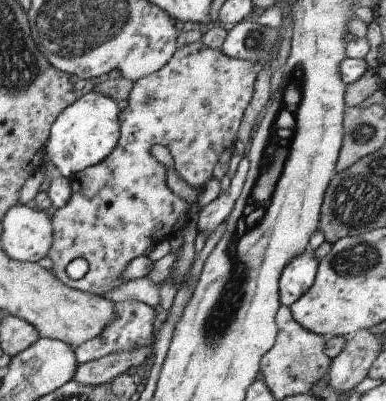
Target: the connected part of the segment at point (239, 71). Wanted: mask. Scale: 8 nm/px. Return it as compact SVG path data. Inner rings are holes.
M201 40L197 42L192 42L183 46L178 46L173 52L173 56L169 59L169 62L162 66L159 70L156 70L150 75L144 76L139 80L135 80L132 84L130 93L128 94L127 106L123 110L120 110L118 118L118 127L119 127L119 136L117 144L113 147L113 150L105 156L100 163L94 164L90 167L85 167L83 170L76 172L73 175L68 176L68 181L71 185L71 196L69 200L61 207L53 212L53 215L50 216L50 226L52 228L52 241L46 256L51 259L52 262L52 272L55 276L68 287L79 289L80 291L90 292L94 295L101 295L107 292L109 289L115 288L115 286L124 283L126 281L121 281L119 275L121 271L125 268L126 264L136 256L143 254L143 251L147 246L155 244L161 239L168 239L173 234L173 228L171 225L178 216L184 215L184 222L186 218L185 209L187 204L184 199L180 199L171 193L171 190L167 187L165 183L165 169L162 164L160 164L155 157L149 153L150 146L153 144L161 144L169 150L169 154L172 156L174 169L177 174L187 183L189 186L200 186L200 189L204 184L212 177L211 170L217 162L219 155L225 148L230 146L233 142L237 144L236 139L236 130L239 126L239 120L241 120L241 115L243 110L251 98L251 92L253 90L253 81L255 80L256 70L254 69L254 62L251 59L238 59L233 57L228 57L226 54L223 54L220 49L212 49L207 45L204 45ZM74 258L83 258L88 264L88 270L82 276L82 278L77 280L72 280L67 277L65 273L65 265L68 262L71 262Z

